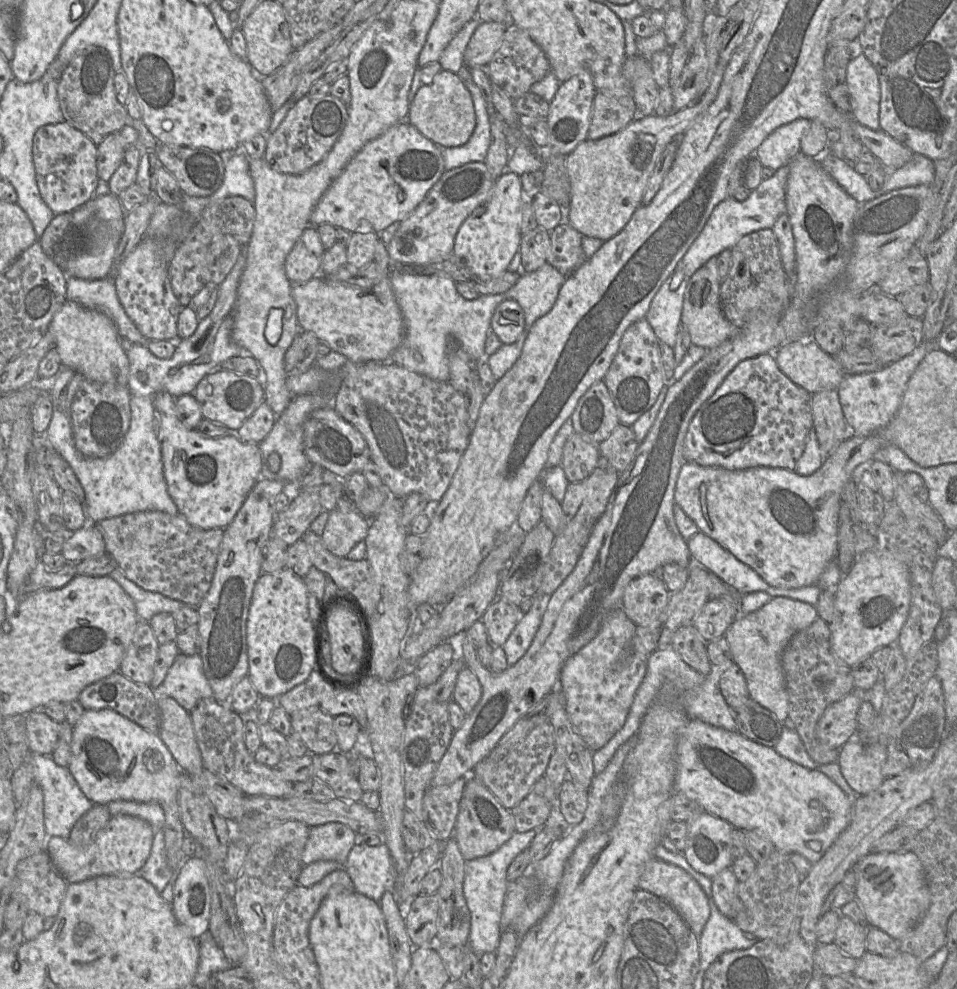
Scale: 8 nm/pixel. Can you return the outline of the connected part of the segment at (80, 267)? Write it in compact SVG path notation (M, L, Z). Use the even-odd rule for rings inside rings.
M107 194L93 197L72 212L72 225L84 235L86 248L77 252L58 252L51 258L67 276L84 280L101 280L110 277L115 270L115 254L125 230L125 214L119 196Z

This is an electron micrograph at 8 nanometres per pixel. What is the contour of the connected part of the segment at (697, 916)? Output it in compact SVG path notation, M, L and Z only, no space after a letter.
M653 857L639 880L639 889L667 901L686 921L696 936L700 936L710 916L709 900L699 883L684 869Z

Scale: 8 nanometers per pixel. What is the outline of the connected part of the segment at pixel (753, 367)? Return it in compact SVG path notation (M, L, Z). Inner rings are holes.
M775 352L745 359L736 365L694 415L684 441L684 458L686 462L701 466L733 471L753 467L794 470L813 428L811 398L809 392L793 383L781 371L775 360Z

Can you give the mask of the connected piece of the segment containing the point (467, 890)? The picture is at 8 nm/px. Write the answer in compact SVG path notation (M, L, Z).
M539 828L526 832L515 832L512 837L495 852L465 862L463 893L471 914L468 945L477 955L495 952L500 942L502 929L500 920L507 891L507 869L522 851L528 849Z

